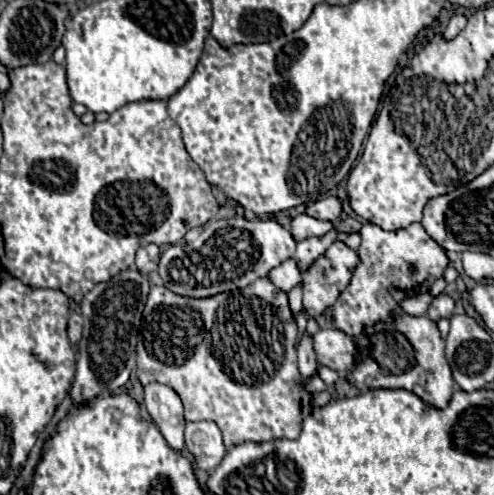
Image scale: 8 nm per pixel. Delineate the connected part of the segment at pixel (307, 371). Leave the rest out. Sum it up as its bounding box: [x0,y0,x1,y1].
[298,335,318,381]

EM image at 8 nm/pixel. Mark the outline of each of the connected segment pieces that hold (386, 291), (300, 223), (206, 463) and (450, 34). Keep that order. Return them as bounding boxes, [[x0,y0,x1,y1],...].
[[330,223,448,337],[290,215,332,241],[186,421,226,473],[442,15,466,41]]

